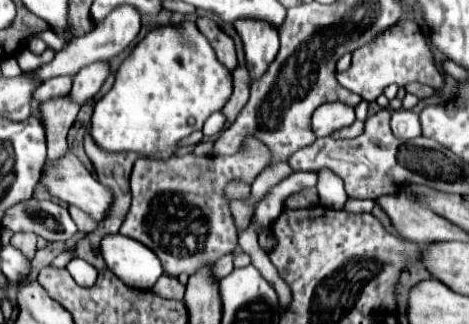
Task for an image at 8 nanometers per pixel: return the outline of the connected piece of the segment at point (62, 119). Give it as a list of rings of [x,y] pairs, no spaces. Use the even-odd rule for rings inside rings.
[[[68,95],[64,99],[52,99],[40,105],[40,119],[46,127],[48,161],[56,161],[68,153],[66,133],[78,115],[76,103],[70,103]]]

